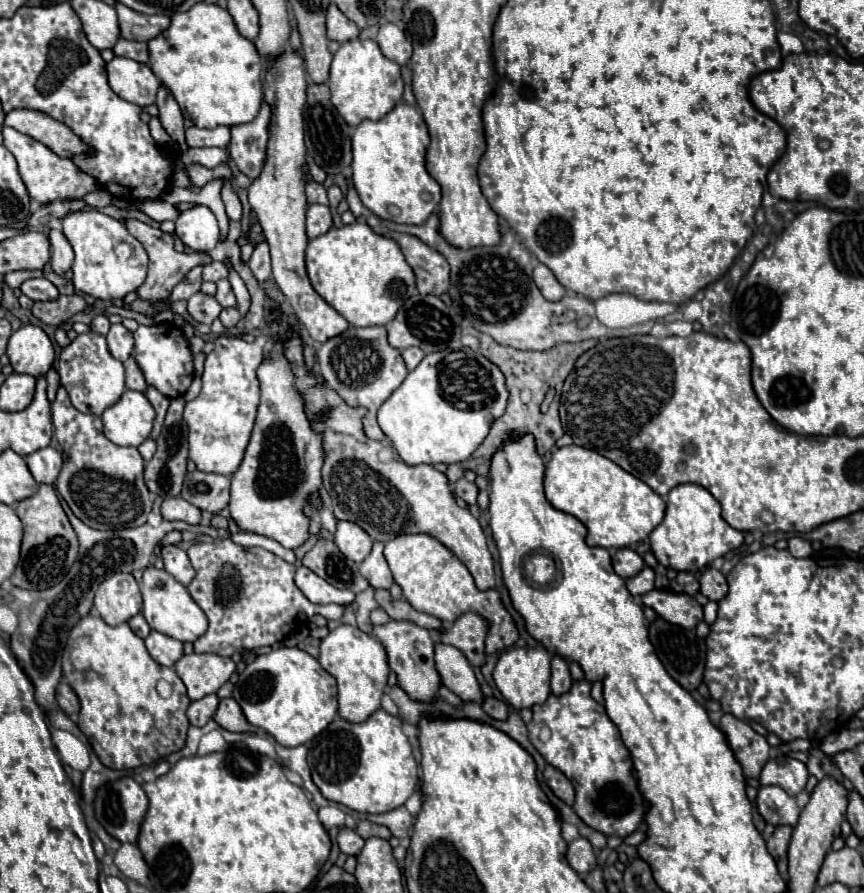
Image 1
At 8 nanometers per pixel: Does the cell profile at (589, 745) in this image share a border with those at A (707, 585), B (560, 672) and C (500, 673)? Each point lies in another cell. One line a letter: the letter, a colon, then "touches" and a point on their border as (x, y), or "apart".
A: apart
B: touches (563, 693)
C: touches (541, 703)

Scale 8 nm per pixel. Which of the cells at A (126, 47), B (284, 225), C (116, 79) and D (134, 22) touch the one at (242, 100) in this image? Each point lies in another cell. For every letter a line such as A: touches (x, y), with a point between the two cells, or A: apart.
A: touches (147, 52)
B: touches (263, 84)
C: touches (154, 73)
D: touches (161, 31)

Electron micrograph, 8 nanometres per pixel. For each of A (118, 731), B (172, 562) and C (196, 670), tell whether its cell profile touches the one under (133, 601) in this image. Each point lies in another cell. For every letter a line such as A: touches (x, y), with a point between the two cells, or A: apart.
A: touches (111, 625)
B: apart
C: apart

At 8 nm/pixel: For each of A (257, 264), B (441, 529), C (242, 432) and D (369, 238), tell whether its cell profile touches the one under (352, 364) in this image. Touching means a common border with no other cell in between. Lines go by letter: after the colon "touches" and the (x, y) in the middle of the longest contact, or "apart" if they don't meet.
A: apart
B: touches (350, 406)
C: apart
D: touches (366, 326)

